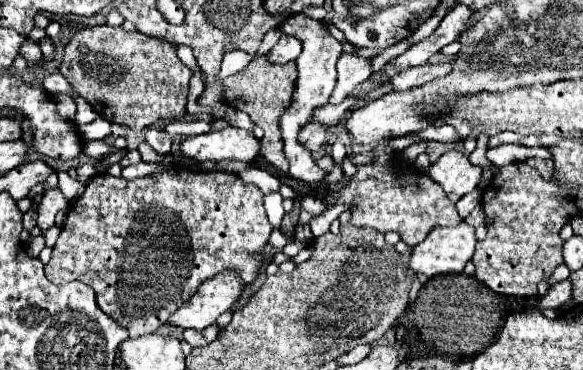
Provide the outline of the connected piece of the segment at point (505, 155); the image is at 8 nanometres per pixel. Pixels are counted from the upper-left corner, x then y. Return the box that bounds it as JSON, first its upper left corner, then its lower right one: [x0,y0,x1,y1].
[486,144,552,167]

